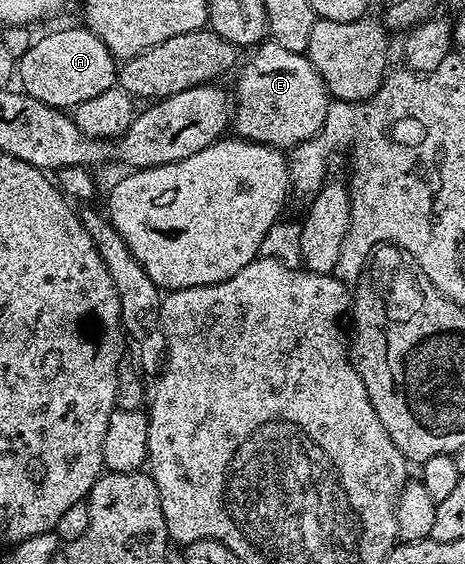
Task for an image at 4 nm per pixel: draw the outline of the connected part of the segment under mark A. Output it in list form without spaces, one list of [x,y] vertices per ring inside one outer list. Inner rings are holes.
[[[86,26],[79,27],[64,28],[46,34],[26,49],[21,58],[19,55],[16,76],[18,80],[20,78],[19,85],[28,96],[46,102],[52,108],[68,110],[86,102],[87,99],[94,98],[97,94],[102,94],[103,90],[115,87],[118,71],[115,57],[110,54],[109,48],[97,35],[94,35]]]

